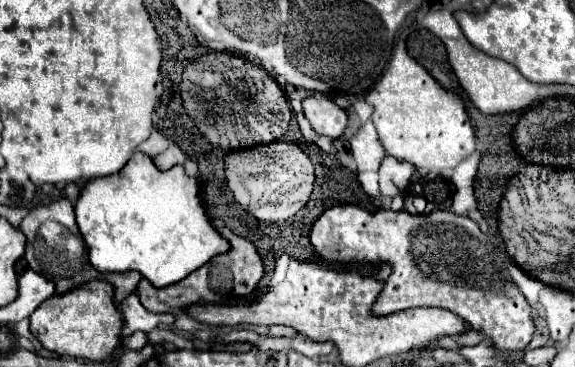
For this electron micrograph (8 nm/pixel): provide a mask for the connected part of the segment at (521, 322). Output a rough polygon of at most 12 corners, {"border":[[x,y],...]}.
{"border":[[326,209],[332,263],[390,263],[376,317],[442,307],[522,351],[532,309],[480,227],[448,209]]}

